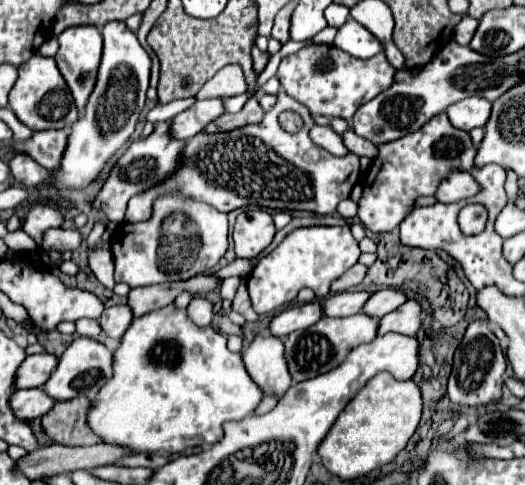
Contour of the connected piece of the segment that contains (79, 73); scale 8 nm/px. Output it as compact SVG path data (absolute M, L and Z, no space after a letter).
M75 26L75 28L67 28L65 32L59 34L59 52L57 52L55 60L73 94L79 114L83 114L85 104L95 88L97 72L99 72L99 64L101 64L101 52L103 52L103 38L95 26Z

